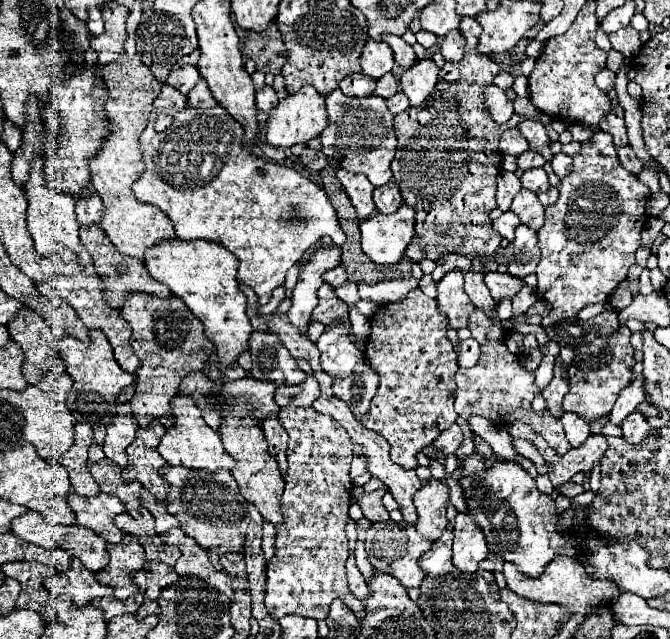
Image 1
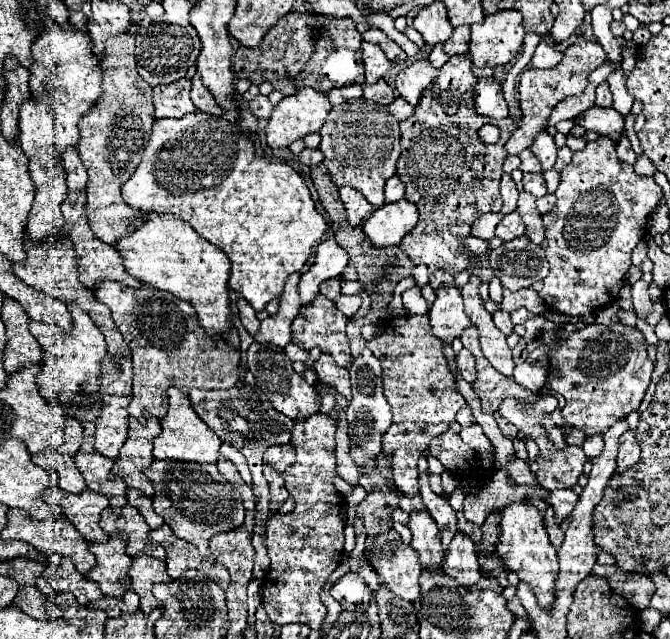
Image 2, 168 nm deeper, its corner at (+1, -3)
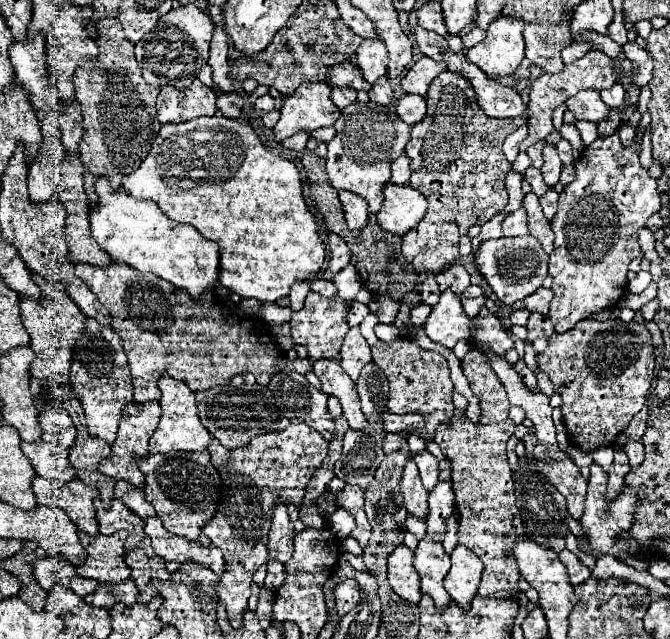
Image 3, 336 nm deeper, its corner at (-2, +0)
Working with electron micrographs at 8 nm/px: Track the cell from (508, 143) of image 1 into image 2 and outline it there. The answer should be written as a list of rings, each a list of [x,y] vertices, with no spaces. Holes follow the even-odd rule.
[[[578,37],[576,43],[570,45],[564,51],[562,61],[556,67],[552,67],[552,69],[528,69],[528,71],[524,71],[520,75],[520,85],[518,85],[518,91],[520,91],[520,109],[522,109],[524,121],[512,133],[512,137],[506,141],[506,145],[504,145],[506,153],[518,155],[520,151],[528,149],[530,143],[532,143],[532,137],[536,135],[536,131],[540,131],[540,129],[546,127],[546,119],[548,119],[552,107],[556,103],[560,103],[562,99],[566,99],[568,95],[578,95],[580,91],[584,91],[586,79],[588,79],[590,71],[594,71],[604,61],[606,61],[606,53],[604,53],[604,49],[602,49],[600,43],[588,41],[584,37]]]

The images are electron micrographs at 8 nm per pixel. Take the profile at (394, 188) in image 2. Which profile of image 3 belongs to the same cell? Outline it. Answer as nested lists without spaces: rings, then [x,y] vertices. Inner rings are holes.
[[[401,154],[399,158],[393,160],[393,166],[391,166],[391,180],[395,184],[407,184],[409,180],[409,156],[407,154]]]

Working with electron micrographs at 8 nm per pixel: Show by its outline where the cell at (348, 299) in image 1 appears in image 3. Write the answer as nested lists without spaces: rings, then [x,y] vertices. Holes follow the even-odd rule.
[[[353,302],[353,304],[351,304],[351,310],[349,310],[349,316],[347,316],[349,326],[359,326],[367,314],[369,314],[369,308],[367,308],[365,304]]]

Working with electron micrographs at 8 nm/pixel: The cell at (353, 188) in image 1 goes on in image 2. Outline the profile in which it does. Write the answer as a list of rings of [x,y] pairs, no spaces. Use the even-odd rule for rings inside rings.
[[[338,187],[338,193],[340,193],[340,199],[346,207],[346,213],[348,213],[348,223],[352,227],[358,227],[366,221],[368,215],[372,215],[374,207],[368,203],[368,199],[364,195],[358,193],[358,189],[354,187]]]

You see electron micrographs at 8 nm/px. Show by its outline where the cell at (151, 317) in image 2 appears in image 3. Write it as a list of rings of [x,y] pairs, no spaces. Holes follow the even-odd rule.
[[[111,260],[107,268],[97,268],[85,262],[73,264],[75,274],[91,288],[111,316],[111,328],[119,334],[129,358],[133,402],[139,407],[147,400],[161,398],[161,390],[157,388],[161,374],[183,380],[197,392],[221,384],[225,386],[231,376],[245,372],[255,374],[256,382],[267,386],[271,376],[279,370],[305,375],[313,366],[309,358],[289,360],[277,348],[261,318],[243,318],[239,314],[223,312],[211,290],[205,290],[195,300],[187,290],[177,288],[167,280],[155,274],[143,274],[115,260]]]

